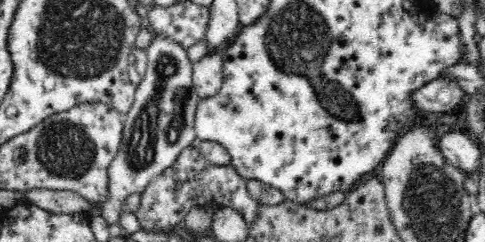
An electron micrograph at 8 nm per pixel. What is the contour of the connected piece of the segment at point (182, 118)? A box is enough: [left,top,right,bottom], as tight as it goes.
[101,31,201,224]

